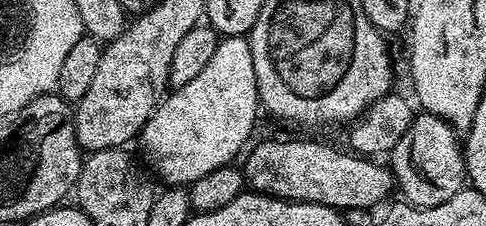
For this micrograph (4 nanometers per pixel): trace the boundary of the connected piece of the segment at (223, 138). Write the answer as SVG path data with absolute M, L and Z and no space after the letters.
M243 36L222 37L203 72L199 72L195 80L170 89L142 128L139 143L145 149L148 169L157 173L166 187L185 188L202 180L208 173L230 165L233 157L241 149L246 149L259 109L248 39Z

